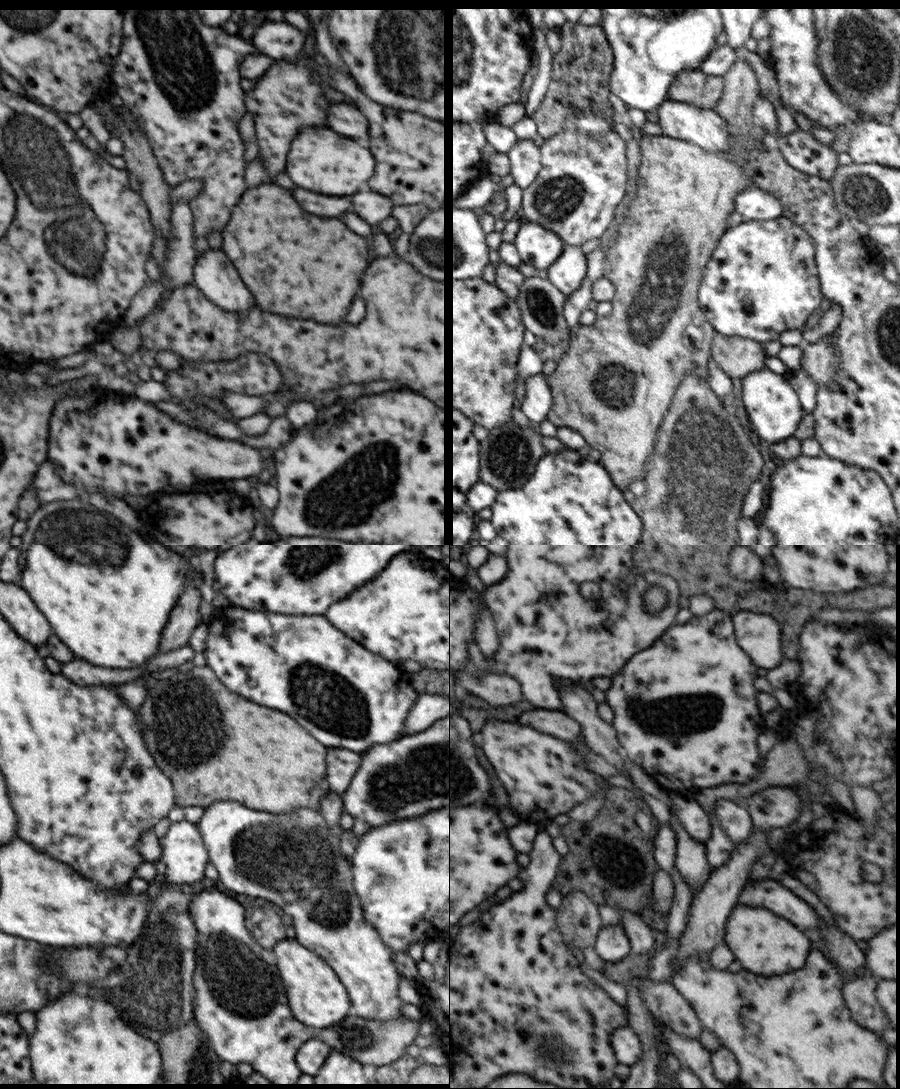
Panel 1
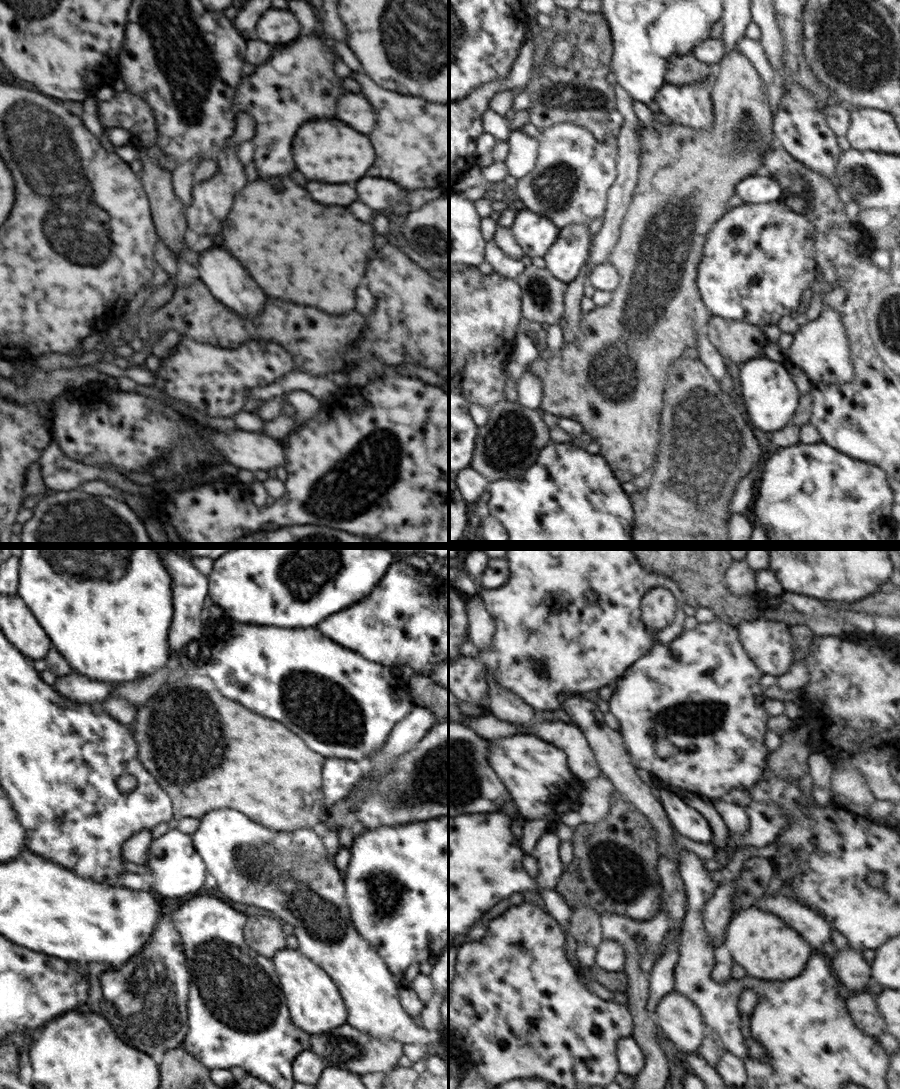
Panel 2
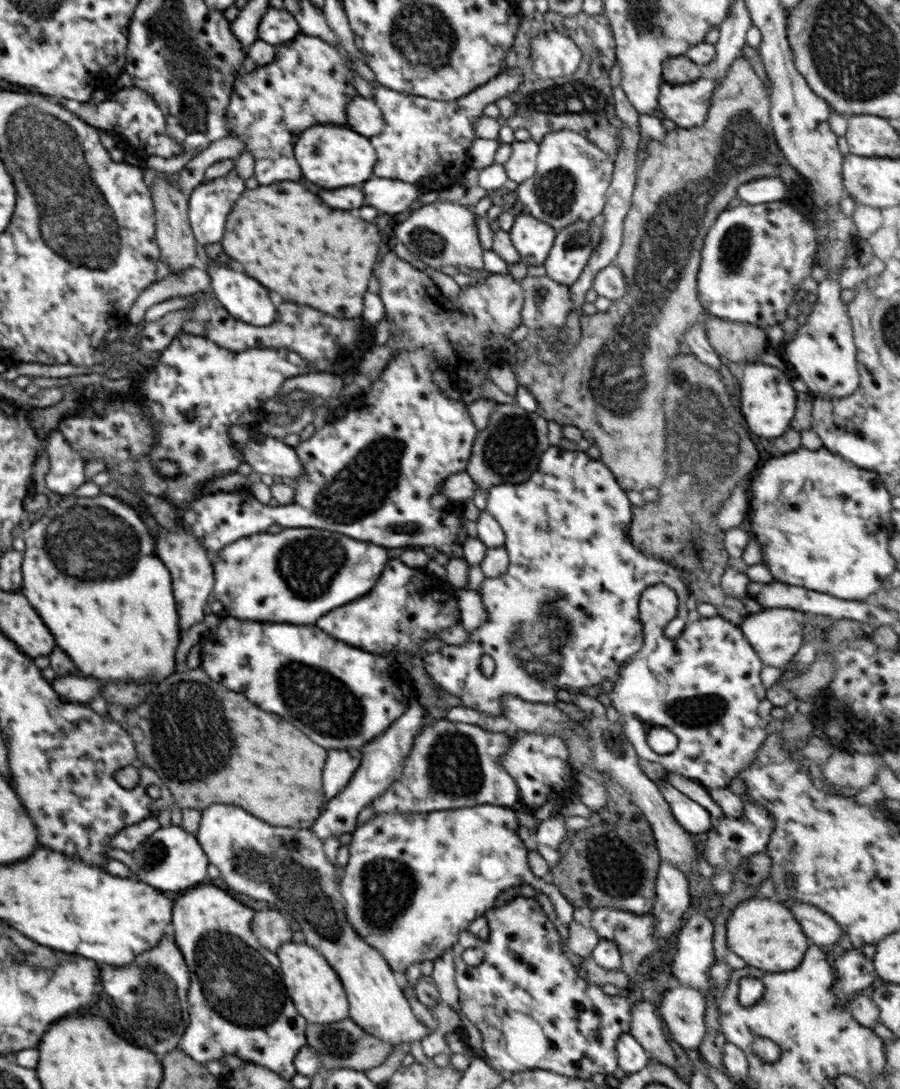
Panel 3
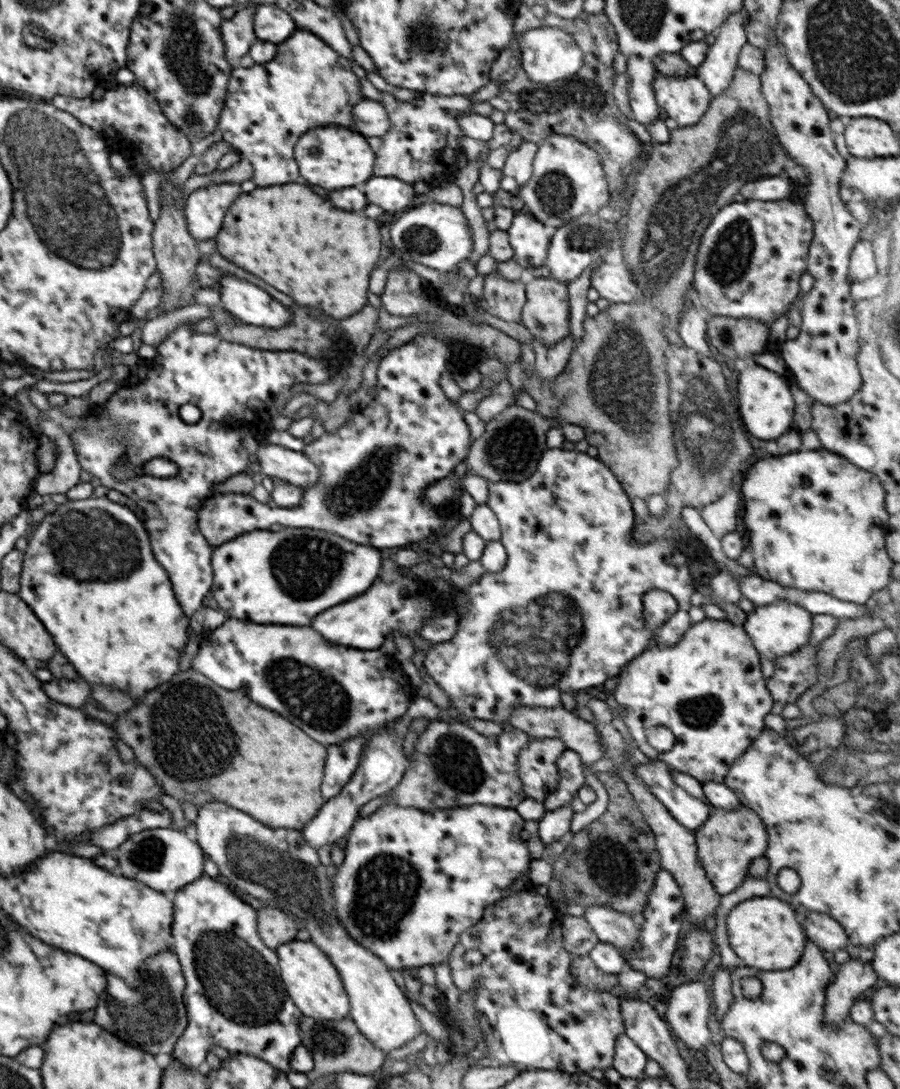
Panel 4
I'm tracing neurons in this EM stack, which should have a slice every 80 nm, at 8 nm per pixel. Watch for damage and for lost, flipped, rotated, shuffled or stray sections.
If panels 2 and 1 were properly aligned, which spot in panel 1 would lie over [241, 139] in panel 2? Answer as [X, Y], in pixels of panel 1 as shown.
[239, 152]

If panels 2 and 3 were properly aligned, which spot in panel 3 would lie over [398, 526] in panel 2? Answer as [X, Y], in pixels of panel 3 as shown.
[402, 529]

